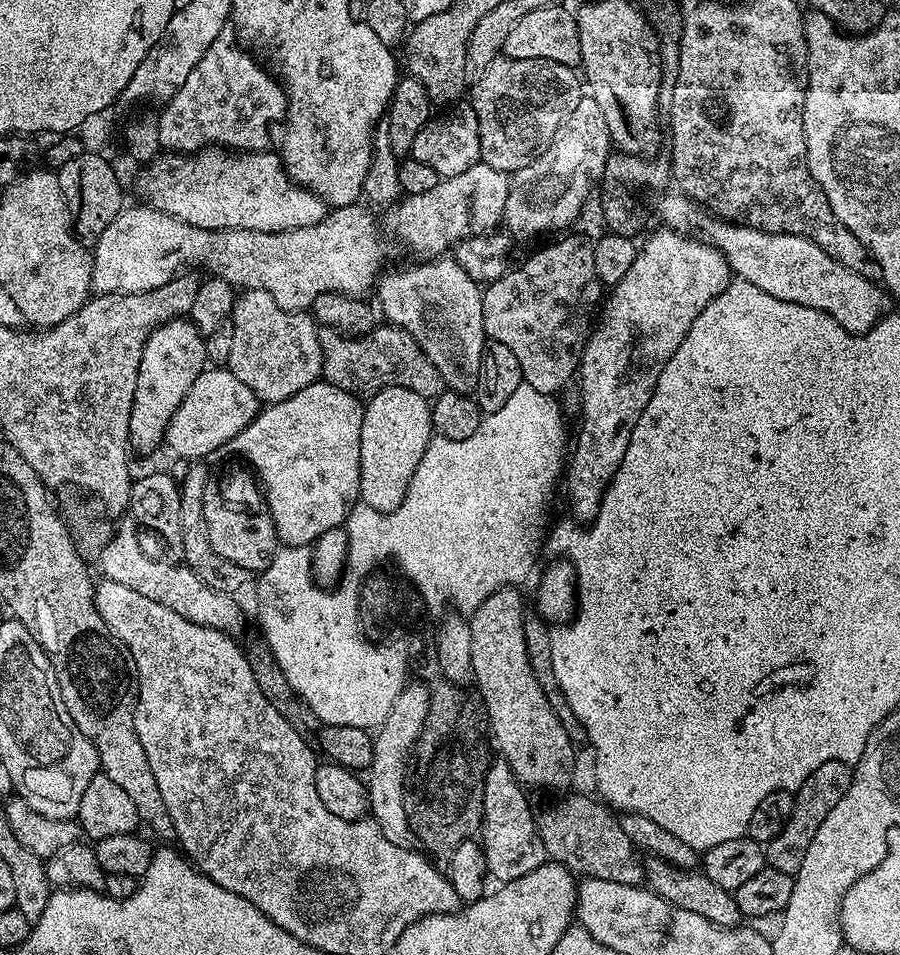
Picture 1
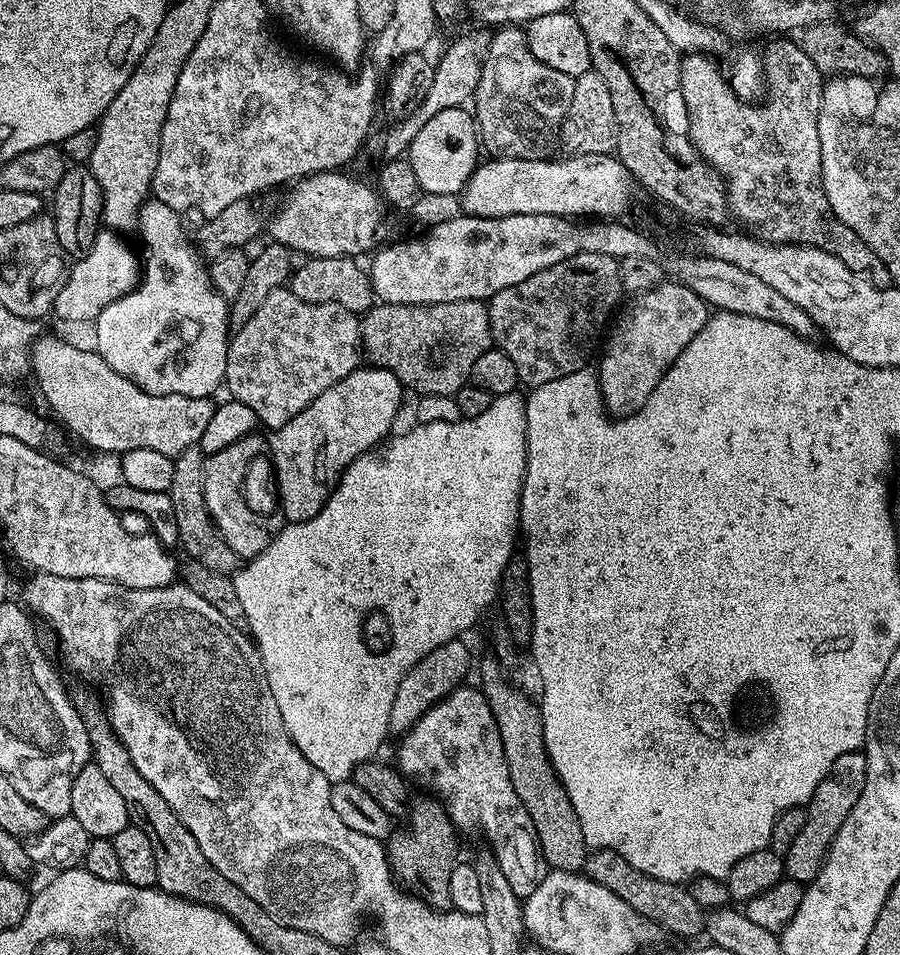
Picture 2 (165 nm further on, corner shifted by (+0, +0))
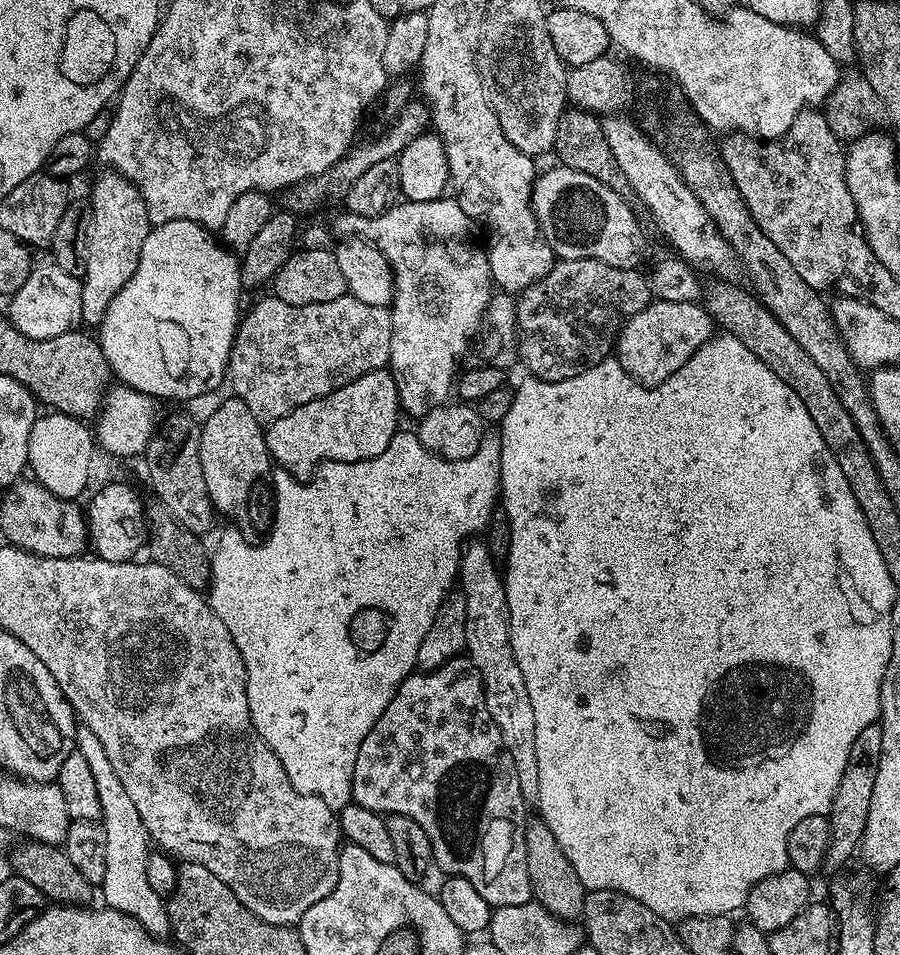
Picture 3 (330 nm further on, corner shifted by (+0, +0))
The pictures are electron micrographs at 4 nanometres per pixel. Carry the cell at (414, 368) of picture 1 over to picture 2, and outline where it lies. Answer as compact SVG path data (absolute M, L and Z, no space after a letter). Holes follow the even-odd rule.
M482 300L445 304L373 303L360 322L360 342L369 365L385 368L405 389L424 396L455 397L469 383L474 362L494 347L488 305Z

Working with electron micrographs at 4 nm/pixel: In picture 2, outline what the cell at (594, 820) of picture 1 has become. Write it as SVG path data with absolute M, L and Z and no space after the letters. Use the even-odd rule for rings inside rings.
M605 848L593 851L583 871L594 882L614 890L638 914L650 918L665 933L673 932L676 936L696 936L705 931L706 912L698 902L694 902L691 891L684 884L671 884L658 878L650 878L640 870L634 870L630 862Z

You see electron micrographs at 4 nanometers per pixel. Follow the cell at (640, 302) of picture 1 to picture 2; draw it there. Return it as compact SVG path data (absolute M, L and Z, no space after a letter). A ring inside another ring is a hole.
M662 282L654 290L643 292L642 295L635 297L631 303L632 305L624 313L623 311L619 313L620 321L618 316L615 323L611 325L612 337L609 338L608 345L606 345L607 340L603 345L604 353L602 353L603 348L599 353L599 356L601 355L600 368L598 367L600 393L608 415L613 418L632 416L642 407L646 398L656 389L658 381L666 374L666 370L670 370L678 354L686 350L690 338L694 338L694 334L702 330L710 315L708 305L702 298L698 298L698 294L694 294L694 290L675 282Z

